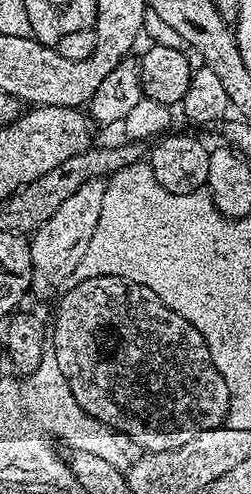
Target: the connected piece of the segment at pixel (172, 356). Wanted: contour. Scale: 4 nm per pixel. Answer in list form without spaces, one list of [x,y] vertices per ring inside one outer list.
[[[102,275],[100,277],[90,277],[90,278],[82,278],[79,279],[78,284],[73,283],[68,289],[65,289],[61,296],[57,299],[58,306],[56,308],[56,318],[54,320],[54,326],[52,322],[52,329],[50,332],[50,346],[52,349],[52,358],[53,361],[56,361],[60,367],[60,372],[64,373],[64,378],[66,382],[70,386],[70,391],[73,394],[73,398],[76,400],[78,404],[80,404],[80,408],[86,415],[90,418],[97,420],[97,422],[101,423],[103,427],[112,429],[117,433],[120,433],[124,438],[125,436],[130,438],[138,447],[140,447],[141,451],[145,453],[156,453],[162,451],[172,451],[175,450],[176,447],[180,446],[184,440],[183,434],[180,436],[182,432],[182,428],[186,425],[194,426],[195,429],[214,429],[220,425],[223,425],[227,421],[229,412],[230,412],[230,393],[228,392],[228,388],[224,384],[224,376],[220,376],[219,370],[216,368],[214,364],[212,364],[211,353],[208,351],[207,341],[204,340],[204,336],[200,334],[200,332],[196,331],[194,325],[190,324],[188,320],[184,318],[184,316],[180,316],[178,312],[173,312],[172,308],[168,308],[166,304],[164,304],[164,300],[160,299],[160,296],[156,295],[156,292],[152,291],[150,288],[145,288],[144,285],[138,285],[135,282],[128,282],[124,278],[116,278],[110,275]]]

